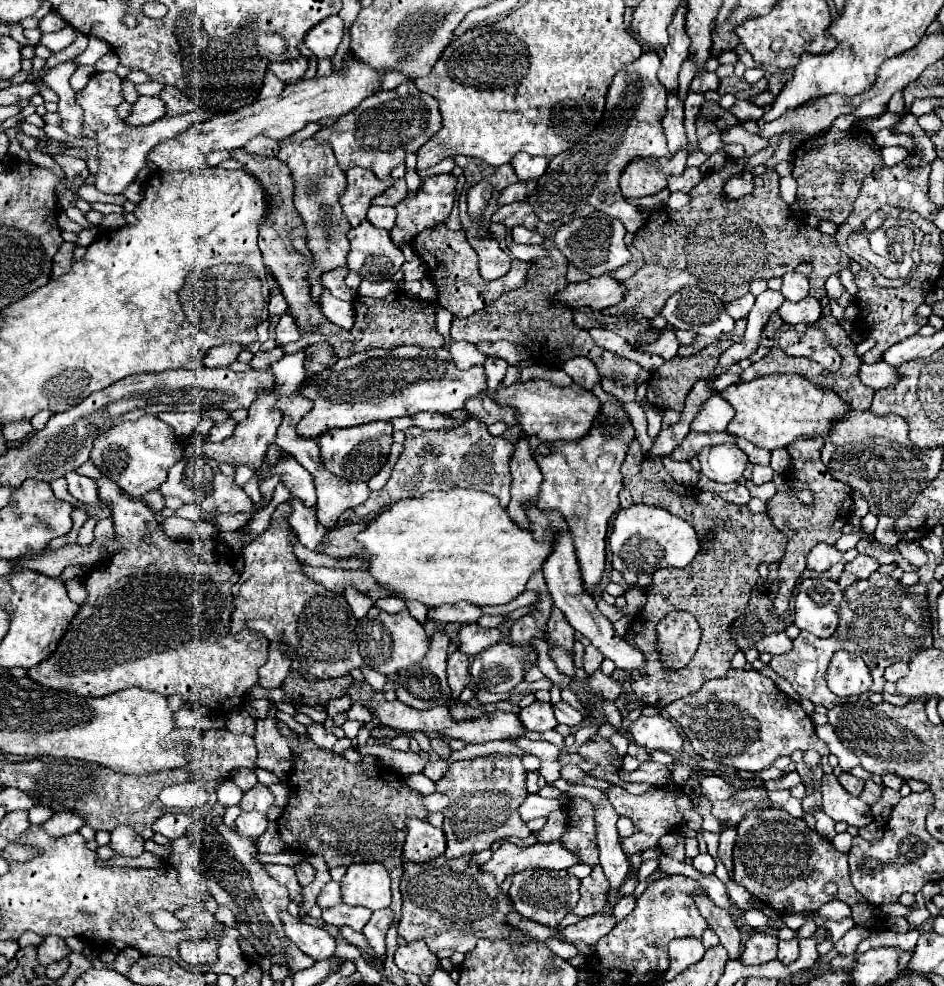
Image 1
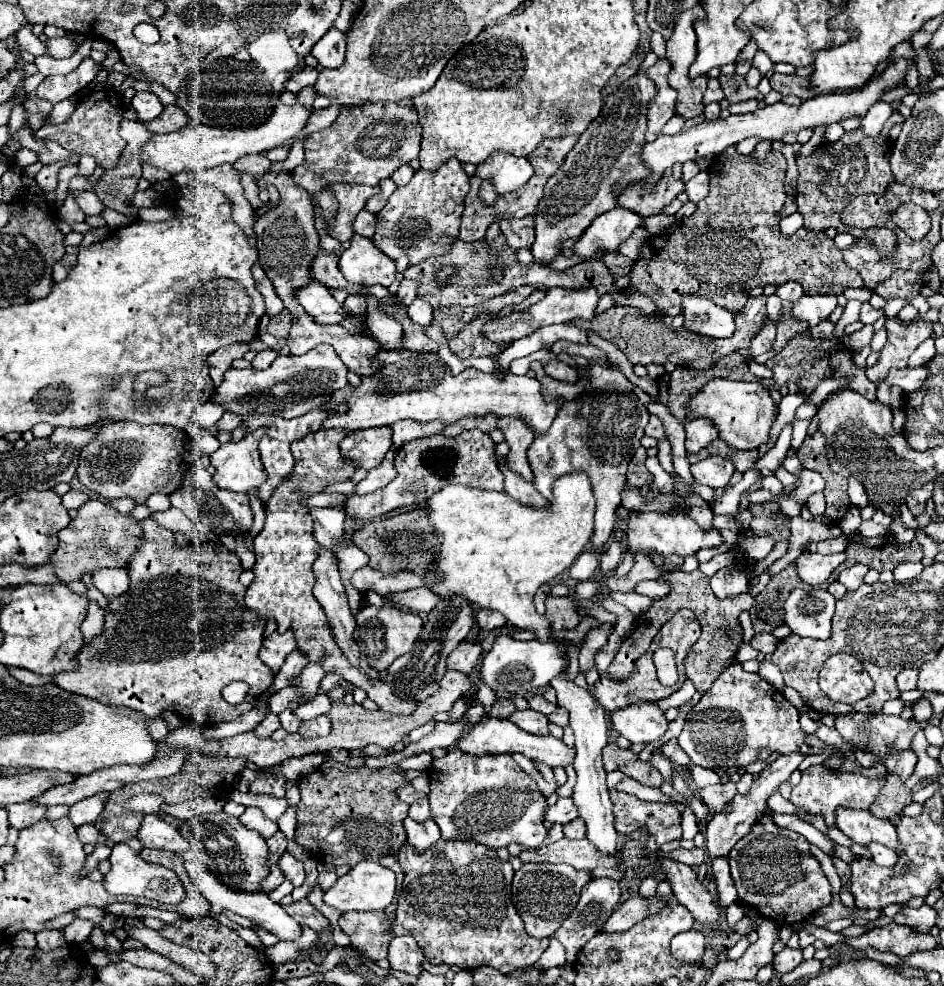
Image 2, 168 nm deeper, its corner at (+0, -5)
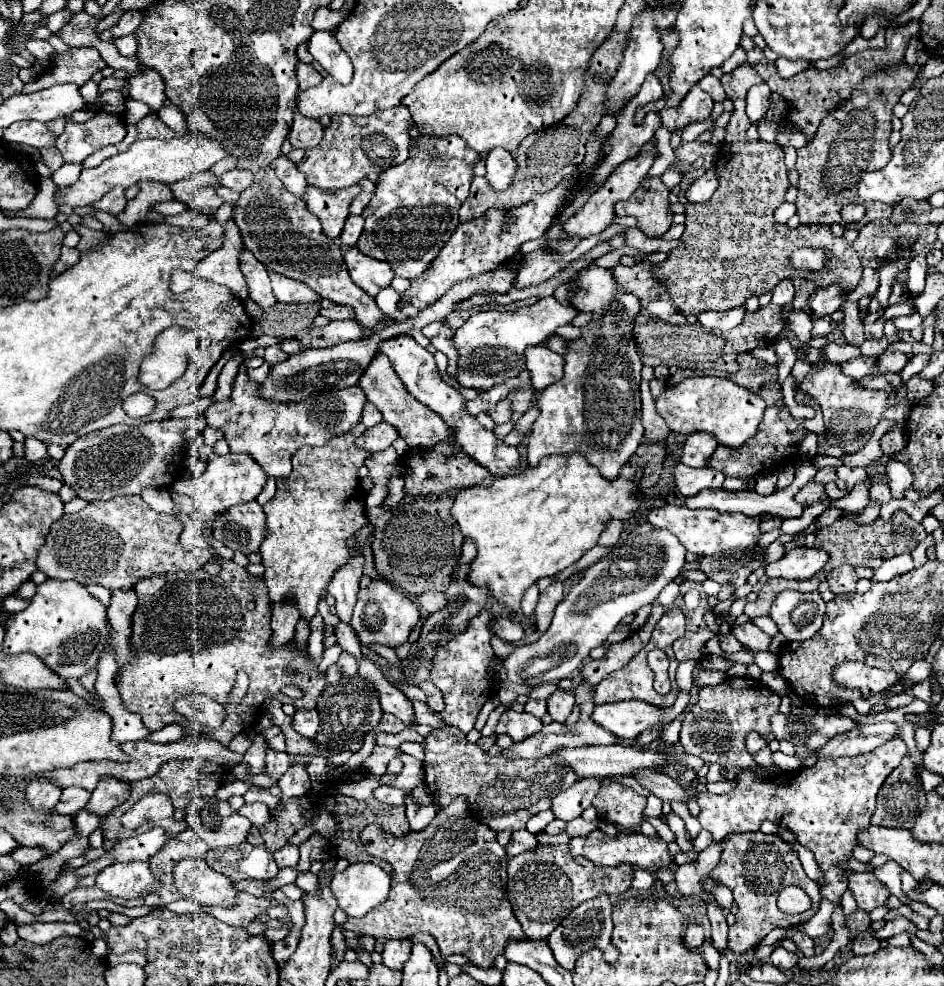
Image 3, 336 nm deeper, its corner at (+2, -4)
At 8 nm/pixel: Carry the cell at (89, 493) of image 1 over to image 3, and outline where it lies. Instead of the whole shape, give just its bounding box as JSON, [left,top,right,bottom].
[36,496,196,590]

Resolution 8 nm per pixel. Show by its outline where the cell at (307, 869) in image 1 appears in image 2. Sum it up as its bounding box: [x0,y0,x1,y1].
[280,853,304,887]

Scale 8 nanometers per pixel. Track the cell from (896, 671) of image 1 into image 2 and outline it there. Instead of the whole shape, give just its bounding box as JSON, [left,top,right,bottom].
[896,669,918,691]

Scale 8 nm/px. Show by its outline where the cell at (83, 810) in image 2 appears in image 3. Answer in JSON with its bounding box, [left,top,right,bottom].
[84,778,130,816]

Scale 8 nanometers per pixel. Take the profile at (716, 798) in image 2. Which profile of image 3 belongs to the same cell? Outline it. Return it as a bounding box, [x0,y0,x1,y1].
[696,738,910,904]

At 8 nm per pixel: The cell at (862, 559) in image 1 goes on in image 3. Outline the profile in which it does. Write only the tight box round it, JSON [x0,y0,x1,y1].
[826,566,858,594]

